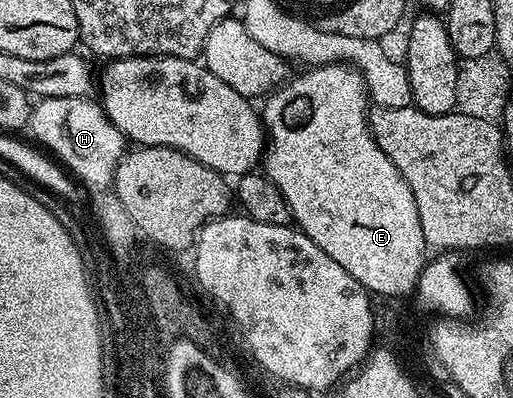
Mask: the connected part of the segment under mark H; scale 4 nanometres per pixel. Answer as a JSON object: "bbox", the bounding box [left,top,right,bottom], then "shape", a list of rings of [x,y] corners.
{"bbox":[28,96,126,189],"shape":[[[87,96],[66,98],[40,98],[32,105],[32,117],[28,120],[30,132],[36,135],[35,143],[43,146],[81,185],[93,184],[93,189],[109,187],[116,167],[126,151],[126,138],[110,122],[103,107]]]}

